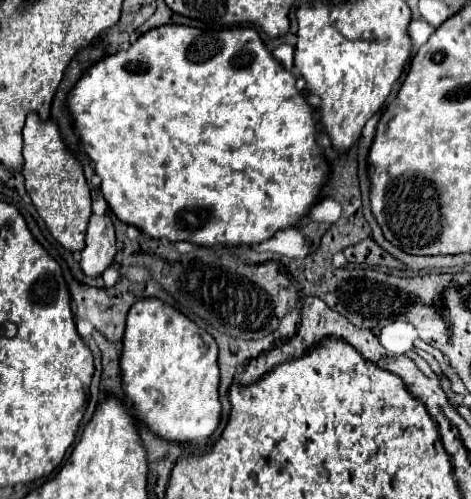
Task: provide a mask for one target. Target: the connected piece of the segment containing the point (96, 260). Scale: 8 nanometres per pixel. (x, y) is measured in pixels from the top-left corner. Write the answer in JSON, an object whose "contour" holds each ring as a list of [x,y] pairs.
{"contour":[[[92,215],[86,231],[86,247],[82,249],[80,267],[86,275],[98,277],[114,261],[116,235],[108,215]]]}

